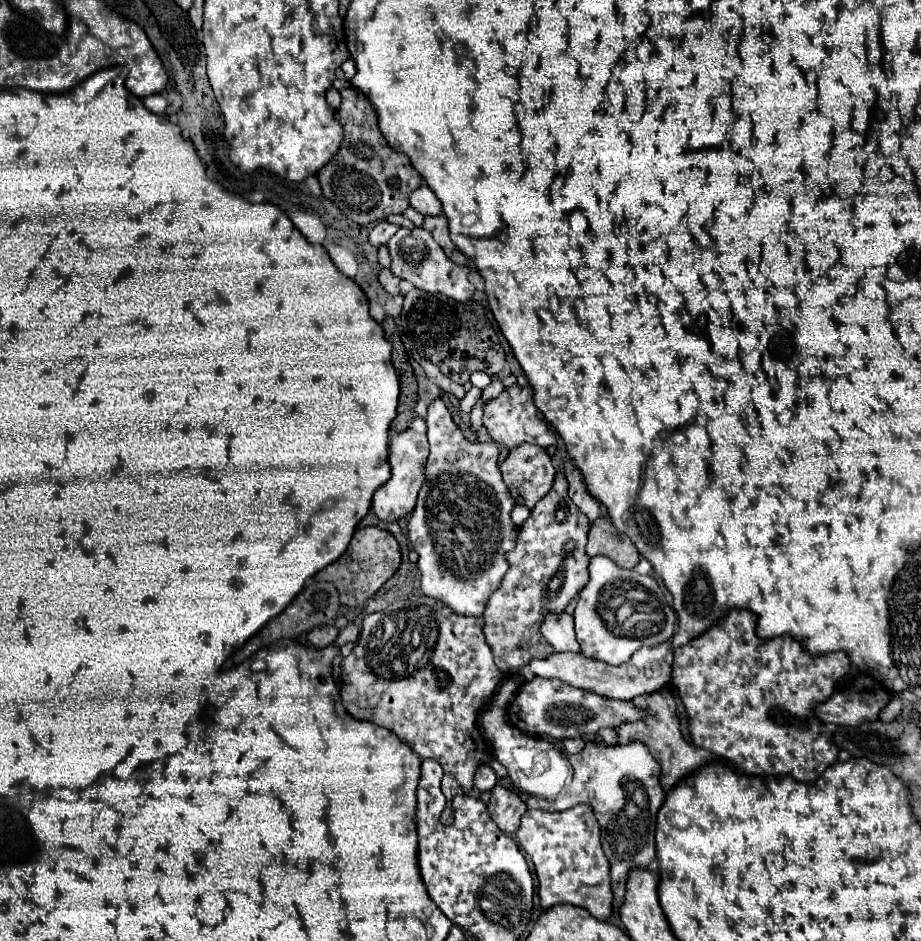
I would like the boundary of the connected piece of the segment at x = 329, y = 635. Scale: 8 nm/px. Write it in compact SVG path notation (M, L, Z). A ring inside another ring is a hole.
M326 626L326 628L314 628L306 640L312 648L326 648L328 644L332 644L338 636L338 630L334 626Z

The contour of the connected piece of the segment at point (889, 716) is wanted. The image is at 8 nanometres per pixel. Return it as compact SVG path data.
M897 695L892 696L890 704L880 712L880 720L882 720L882 722L894 722L894 720L900 716L902 709L903 706L899 697Z

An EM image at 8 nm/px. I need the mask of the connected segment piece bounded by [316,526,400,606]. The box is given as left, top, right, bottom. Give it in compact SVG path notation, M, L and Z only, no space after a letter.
M366 526L366 528L358 528L354 532L354 538L352 538L348 550L334 564L320 570L316 574L316 580L332 582L338 590L340 602L344 606L356 606L358 598L370 598L396 572L398 566L400 566L400 548L398 548L398 542L394 540L394 536L386 530Z

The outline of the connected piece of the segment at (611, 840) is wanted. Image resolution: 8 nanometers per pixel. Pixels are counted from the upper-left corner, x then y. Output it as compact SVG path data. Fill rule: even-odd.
M588 742L582 752L568 756L568 760L574 768L574 780L568 792L552 802L530 796L528 808L554 812L572 808L574 804L592 806L602 830L602 848L612 866L612 892L616 900L622 900L628 872L632 868L646 868L654 860L656 812L666 798L664 790L660 788L660 764L656 764L648 748L640 742L626 746Z

